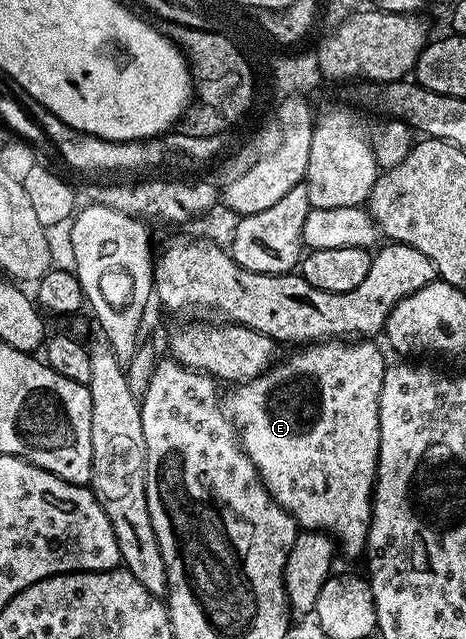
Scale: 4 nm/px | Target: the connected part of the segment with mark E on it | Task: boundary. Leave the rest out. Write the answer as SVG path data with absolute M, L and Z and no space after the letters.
M360 338L355 342L345 342L343 339L309 342L299 350L292 350L288 357L277 359L276 363L262 373L258 378L248 380L244 384L235 385L231 389L232 397L227 397L226 411L232 418L236 434L245 454L254 462L262 482L267 486L271 496L296 519L301 529L322 532L334 538L335 543L348 556L356 556L365 551L368 543L368 527L372 521L372 494L376 486L376 463L380 453L380 423L378 422L378 406L382 394L382 378L386 367L386 359L380 353L376 342Z

